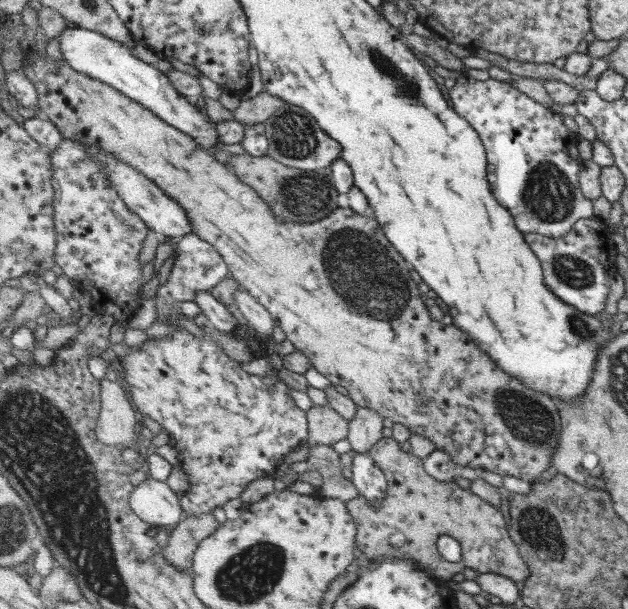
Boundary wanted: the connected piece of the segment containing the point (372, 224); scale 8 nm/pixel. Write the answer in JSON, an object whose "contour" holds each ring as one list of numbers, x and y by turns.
{"contour":[[40,55,40,57,36,56,36,60,34,60,32,64,23,63,22,68,24,69,24,73,27,76,27,79,30,79,30,82,36,87,36,90,38,91,39,107,42,110,44,116,46,116,46,118,52,121,52,123,55,123,58,126,58,129,62,131,62,135,64,135,64,138,81,142,82,144,88,143,88,145,100,145,102,150,105,150,114,158,118,158,119,161,126,162,128,163,128,165,132,165,134,169,138,169,140,173,144,173,146,177,150,177,152,181,154,181,156,185,159,185,160,189,163,189,171,198,175,198,176,201,179,201,180,205,183,205,184,209,188,212,188,218,190,218,192,226,194,226,194,233,199,234,201,238,204,238,204,241,208,241,208,243,216,246,216,249,219,249,220,255,222,255,224,261,228,264,230,276,236,278,236,280,240,282,240,285,244,287,244,289,246,289,252,296,254,296,265,308,268,308,268,311,272,314,276,325,278,325,284,331,286,338,296,347,296,349,306,354,306,357,309,359,311,365,319,373,324,375,332,384,341,385,342,387,344,387,348,392,348,396,350,396,357,404,359,404,359,407,367,407,373,409,374,411,380,413,380,415,383,415,384,417,392,420,393,423,401,423,406,425,406,427,408,427,410,431,422,435,433,441,436,449,448,452,452,456,453,461,460,464,461,466,470,466,471,468,474,468,478,471,488,470,498,475,506,474,512,475,517,478,520,477,520,479,530,484,542,481,542,479,537,480,538,477,540,477,540,475,542,475,542,473,544,473,546,469,550,469,550,466,554,467,554,465,552,465,552,456,556,455,556,448,558,448,558,444,560,444,560,431,562,431,562,428,564,428,564,421,558,403,555,402,554,399,552,399,552,397,548,395,548,393,540,393,540,391,528,389,528,387,524,385,524,381,520,381,520,379,512,377,510,373,504,373,504,369,500,369,500,365,496,365,494,359,492,359,492,355,486,354,486,351,484,351,484,349,480,349,480,345,476,345,476,341,473,341,473,338,469,333,466,333,466,331,460,329,458,326,447,324,445,325,444,323,441,323,440,320,436,321,430,317,429,307,427,307,426,303,422,301,422,297,420,297,420,289,418,289,416,281,414,281,414,279,410,277,411,267,409,263,405,260,405,257,399,252,399,250,396,249,395,245,387,238,387,234,385,233,383,226,380,225,380,222,377,220,377,218,366,217,363,214,356,213,356,210,348,206,345,208,340,207,338,209,335,209,335,211,332,212,328,217,325,217,320,221,315,221,311,224,307,224,304,222,293,222,290,220,284,221,284,219,280,219,278,216,276,216,276,214,272,211,271,206,269,206,267,202,265,202,263,198,260,197,260,194,251,185,244,183,230,167,226,166,222,162,218,162,207,150,204,150,203,147,199,145,198,141,196,141,194,137,188,135,187,133,184,133,184,131,180,131,180,129,176,129,176,126,170,125,170,123,164,121,163,118,158,117,158,115,156,115,156,113,151,109,148,109,147,106,142,105,140,102,133,100,131,97,122,94,119,90,112,88,106,83,97,81,95,78,89,77,85,73,80,73,79,70,74,69,64,58,58,60,52,59,52,57,48,57,48,55,45,55,45,57,42,57,42,55]]}

